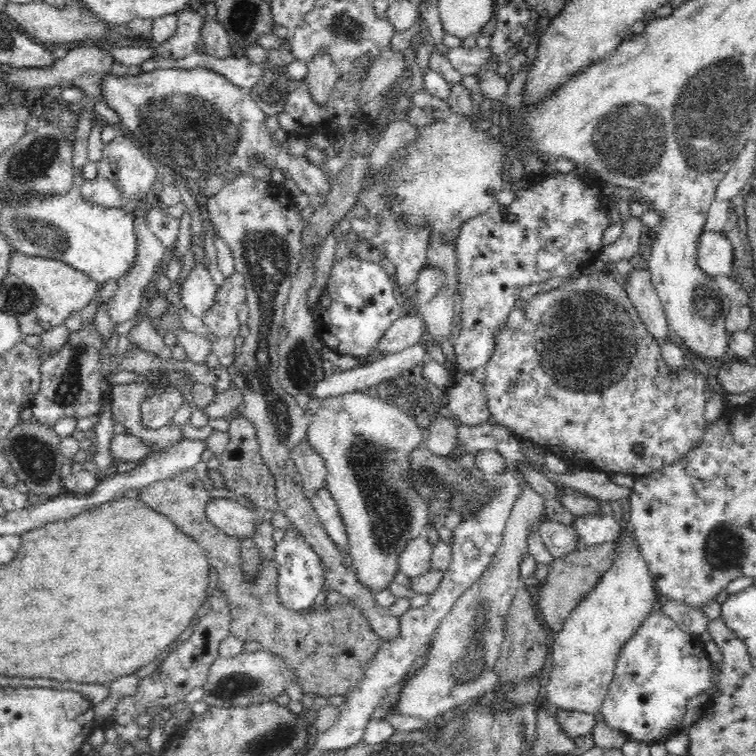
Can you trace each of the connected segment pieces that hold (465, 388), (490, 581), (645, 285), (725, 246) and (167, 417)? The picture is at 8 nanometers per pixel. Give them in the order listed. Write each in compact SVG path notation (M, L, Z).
M456 372L452 384L446 388L446 393L449 396L448 407L451 410L451 416L460 425L476 426L491 420L491 412L489 411L487 402L488 397L484 383L474 378L474 374L466 372L464 374Z
M527 481L520 495L513 505L502 544L492 562L480 580L456 600L450 612L441 620L431 635L426 664L403 684L398 704L386 716L386 720L400 714L432 722L444 712L451 713L458 705L503 688L494 666L505 639L504 626L510 607L522 586L519 564L524 555L530 555L527 545L529 532L536 530L539 522L546 518L544 498Z
M636 268L624 282L624 289L632 304L637 308L640 318L646 323L650 334L662 344L668 339L669 324L663 304L647 269Z
M704 232L698 244L697 262L707 276L730 275L735 266L732 244L722 232Z
M164 384L153 395L141 402L140 428L162 429L172 421L176 410L182 408L183 396L172 384Z

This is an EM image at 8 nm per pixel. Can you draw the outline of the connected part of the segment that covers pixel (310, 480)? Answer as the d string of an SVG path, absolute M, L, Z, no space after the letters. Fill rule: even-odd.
M308 440L298 443L293 448L291 457L295 460L297 470L303 478L303 492L312 500L315 490L326 487L326 463L322 460L322 456L316 454L312 449L312 445Z

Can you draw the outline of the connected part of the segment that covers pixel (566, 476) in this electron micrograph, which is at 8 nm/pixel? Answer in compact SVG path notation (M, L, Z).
M581 468L576 473L557 473L551 470L547 471L545 475L551 482L557 484L560 489L563 487L574 488L579 490L587 497L592 497L599 501L621 501L629 499L631 489L623 485L618 485L612 482L609 473L600 471L590 471Z

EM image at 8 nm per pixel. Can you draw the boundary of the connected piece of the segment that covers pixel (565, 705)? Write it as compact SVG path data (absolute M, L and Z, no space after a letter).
M624 523L617 535L621 545L617 546L617 553L613 565L600 577L598 584L580 601L580 604L568 615L562 630L555 635L551 647L552 669L549 679L544 682L548 706L552 710L562 709L595 715L601 712L609 686L614 678L618 654L623 645L638 632L642 622L650 616L656 604L656 587L654 577L648 570L648 563L644 560L635 533L629 525Z

